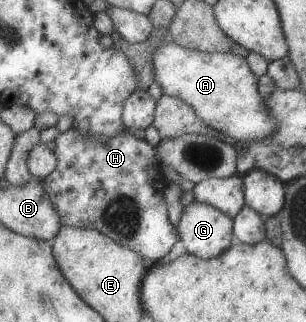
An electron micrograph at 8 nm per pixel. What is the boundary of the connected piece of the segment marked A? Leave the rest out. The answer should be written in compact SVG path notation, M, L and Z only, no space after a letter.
M168 38L159 44L152 53L154 81L162 87L165 96L182 99L196 111L196 114L209 127L228 135L233 141L251 141L271 138L276 130L274 117L268 110L264 98L259 93L258 77L251 71L246 58L234 53L209 53L199 50L190 50L177 45Z

